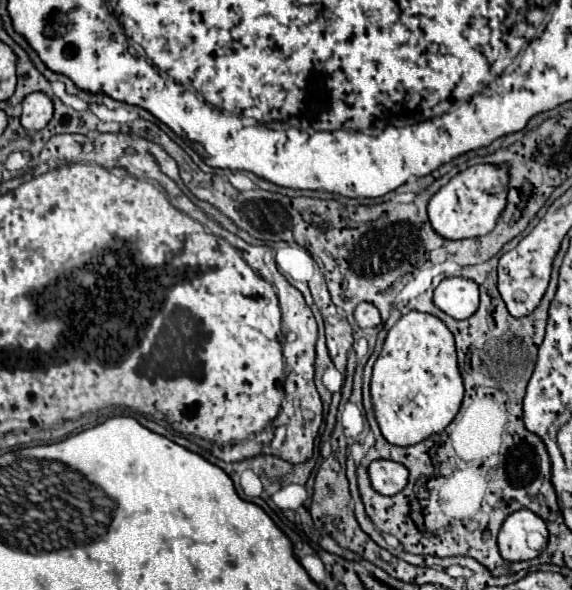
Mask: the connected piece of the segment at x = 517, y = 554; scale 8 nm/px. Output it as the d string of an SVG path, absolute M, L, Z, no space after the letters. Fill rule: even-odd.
M522 508L518 512L512 512L498 534L498 548L504 560L508 562L518 562L518 560L532 560L538 556L536 550L530 550L526 544L526 536L528 532L540 532L548 538L548 530L546 524L540 516L536 516L534 512Z

